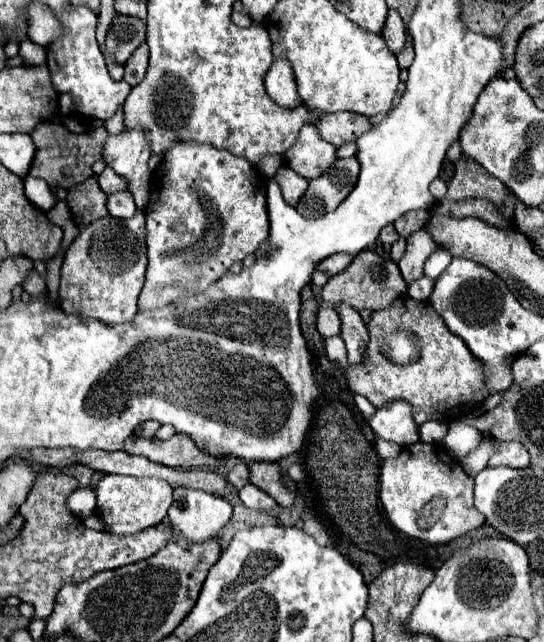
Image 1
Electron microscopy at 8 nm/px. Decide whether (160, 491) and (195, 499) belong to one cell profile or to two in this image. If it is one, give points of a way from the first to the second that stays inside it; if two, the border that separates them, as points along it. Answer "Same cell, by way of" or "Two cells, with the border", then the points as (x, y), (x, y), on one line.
Two cells, with the border (168, 517), (168, 511), (172, 504), (172, 493), (174, 489)

